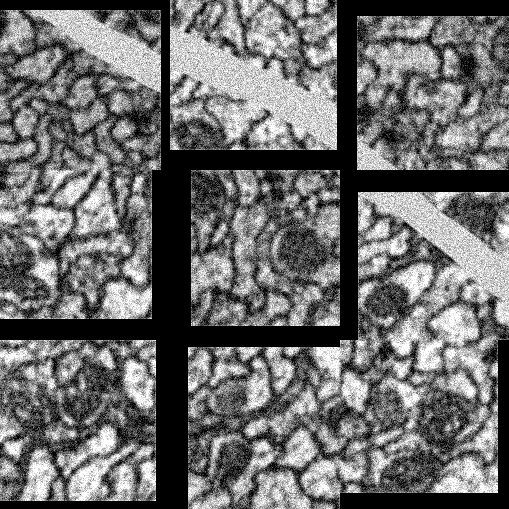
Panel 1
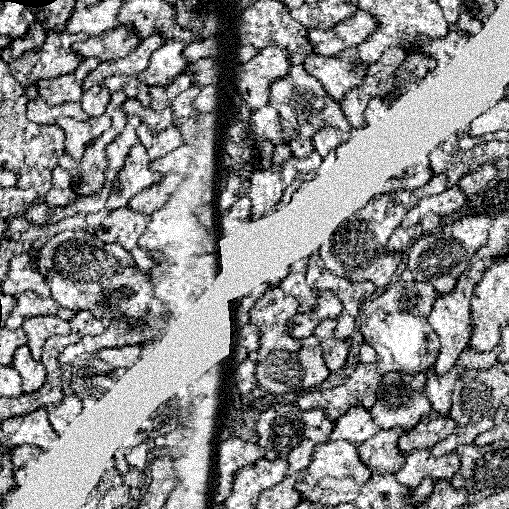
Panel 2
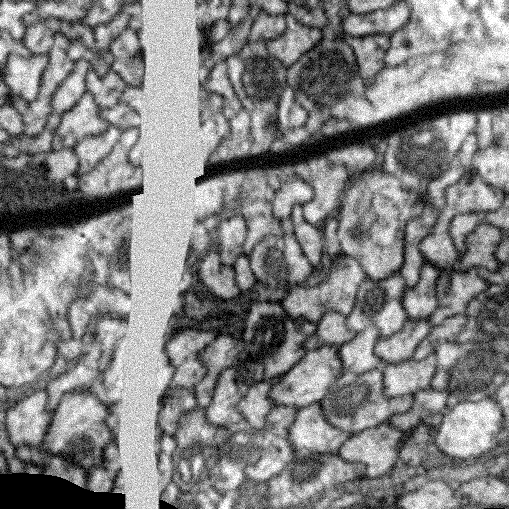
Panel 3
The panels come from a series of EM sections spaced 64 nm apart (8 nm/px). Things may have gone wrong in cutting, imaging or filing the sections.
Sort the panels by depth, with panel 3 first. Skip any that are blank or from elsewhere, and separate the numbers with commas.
3, 2, 1

